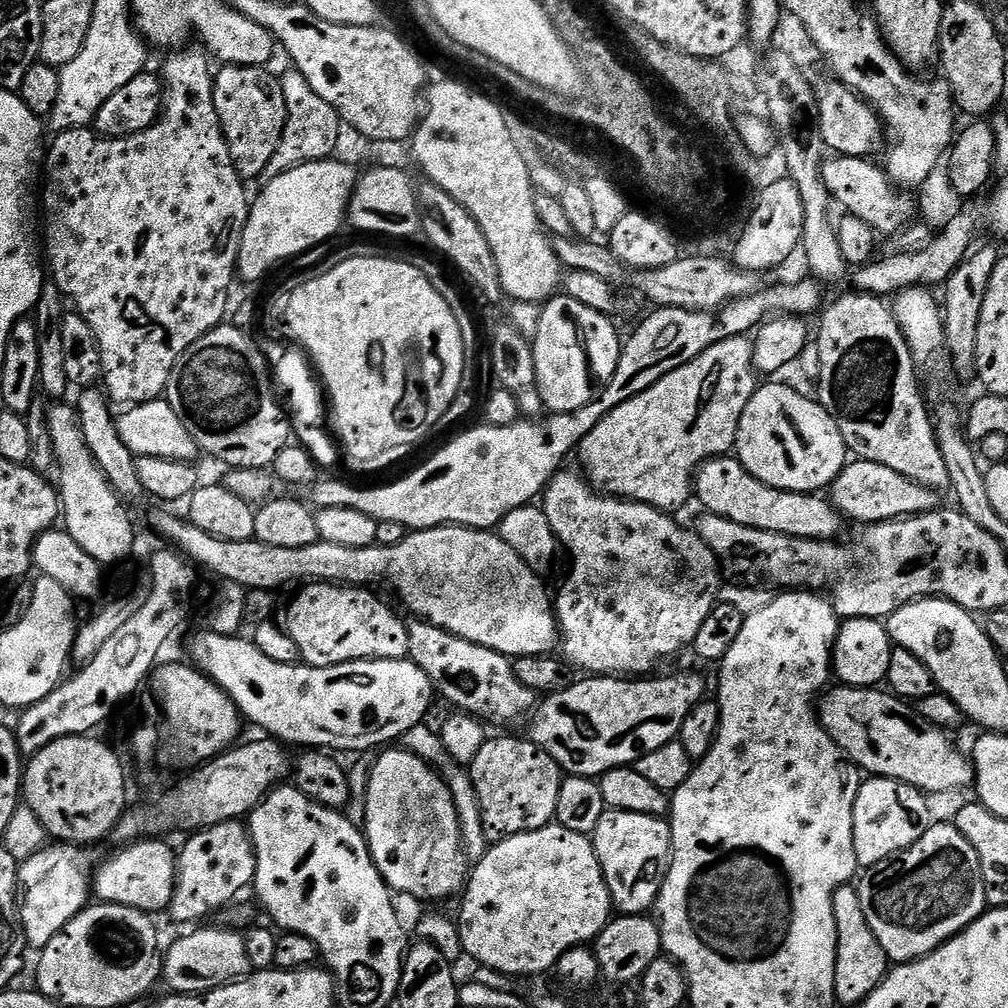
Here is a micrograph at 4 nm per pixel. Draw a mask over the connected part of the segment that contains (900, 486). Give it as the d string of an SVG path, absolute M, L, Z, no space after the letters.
M859 458L845 463L838 478L830 486L830 503L841 517L857 520L857 525L877 524L883 520L899 520L902 516L918 516L921 512L930 512L937 507L937 493L926 486L918 486L918 482L910 482L898 470L890 470L890 466L878 466L878 462L870 462Z

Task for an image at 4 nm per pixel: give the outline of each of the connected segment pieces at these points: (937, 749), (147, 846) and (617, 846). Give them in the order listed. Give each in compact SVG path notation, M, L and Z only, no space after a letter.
M836 686L823 693L818 704L820 725L832 735L834 742L844 751L844 755L863 770L869 777L884 776L887 780L897 780L919 788L925 794L932 792L956 792L973 783L972 761L964 756L948 741L945 729L926 722L919 711L909 701L892 695L887 690L875 688L849 688Z
M141 838L135 842L123 845L121 852L116 852L108 861L101 863L94 872L94 896L97 901L106 904L121 904L137 908L140 912L149 914L163 913L169 902L174 898L176 889L177 849L171 848L164 838Z
M605 810L602 818L598 818L598 826L590 833L590 839L598 862L602 866L602 874L606 886L612 895L612 903L621 913L644 914L655 905L668 868L672 864L672 825L667 819L633 812L617 812Z

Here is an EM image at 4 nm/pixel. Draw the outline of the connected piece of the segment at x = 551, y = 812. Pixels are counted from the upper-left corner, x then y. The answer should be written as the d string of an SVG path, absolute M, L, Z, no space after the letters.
M516 736L485 739L470 765L474 790L478 790L478 806L482 806L482 822L492 838L545 828L556 818L561 766L531 739L523 739Z

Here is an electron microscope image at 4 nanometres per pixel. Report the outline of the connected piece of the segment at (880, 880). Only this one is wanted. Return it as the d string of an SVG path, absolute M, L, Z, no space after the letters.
M952 822L933 823L926 834L922 834L918 842L914 842L914 846L867 869L859 877L858 891L862 898L862 914L866 914L870 930L874 930L878 942L882 942L882 950L886 950L889 961L896 964L906 964L910 960L920 960L930 955L945 940L952 939L963 928L968 928L979 916L984 915L988 902L978 854Z

